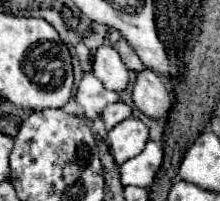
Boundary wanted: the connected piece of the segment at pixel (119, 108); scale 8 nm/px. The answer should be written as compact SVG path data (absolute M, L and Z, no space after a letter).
M112 103L102 111L102 119L106 123L106 129L116 127L120 121L130 117L130 107L126 103Z

